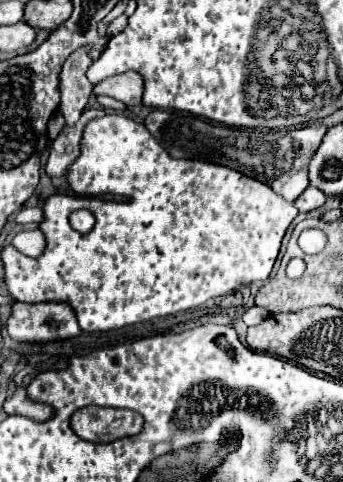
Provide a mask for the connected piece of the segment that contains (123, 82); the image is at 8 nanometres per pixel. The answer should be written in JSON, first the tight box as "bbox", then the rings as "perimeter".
{"bbox":[93,72,143,106],"perimeter":[[[127,72],[127,76],[113,76],[109,84],[97,84],[93,88],[95,94],[105,94],[115,100],[121,100],[125,106],[141,104],[143,96],[143,78],[137,72]]]}

